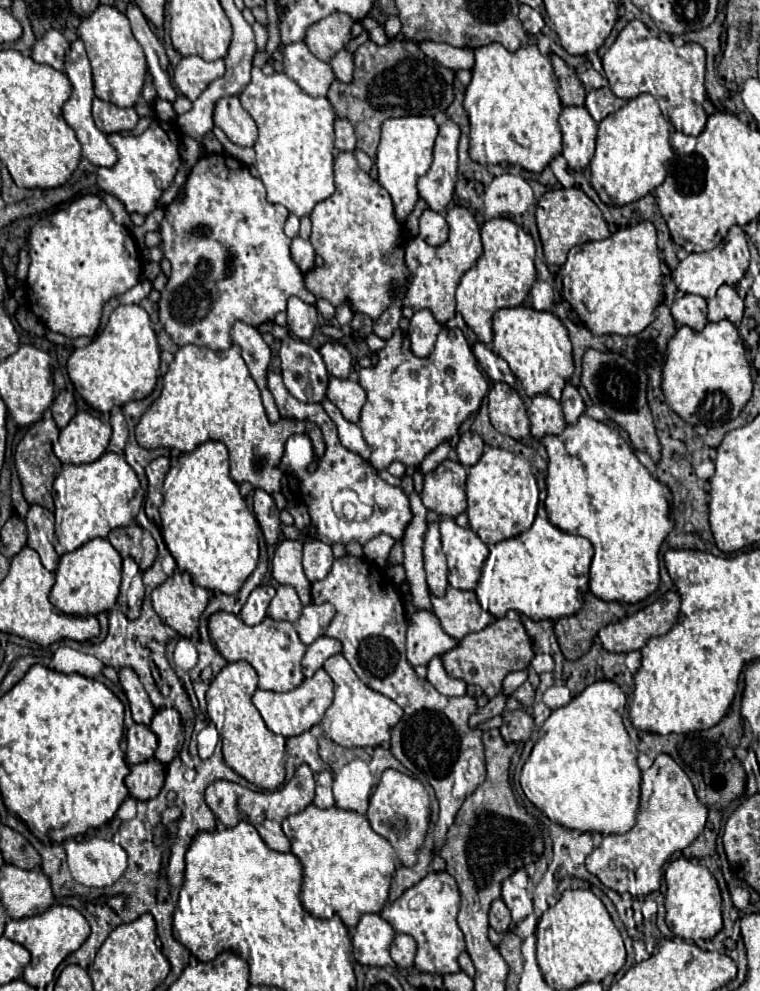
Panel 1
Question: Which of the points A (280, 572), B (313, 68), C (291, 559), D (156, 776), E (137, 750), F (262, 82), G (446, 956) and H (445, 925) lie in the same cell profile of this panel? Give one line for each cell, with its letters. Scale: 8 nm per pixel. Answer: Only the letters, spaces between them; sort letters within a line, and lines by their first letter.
A C
B
D
E
F
G H

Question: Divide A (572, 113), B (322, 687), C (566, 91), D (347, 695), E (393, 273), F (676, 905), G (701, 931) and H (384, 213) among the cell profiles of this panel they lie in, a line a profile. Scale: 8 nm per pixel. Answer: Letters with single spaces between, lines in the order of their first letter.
A
B
C
D
E H
F G

